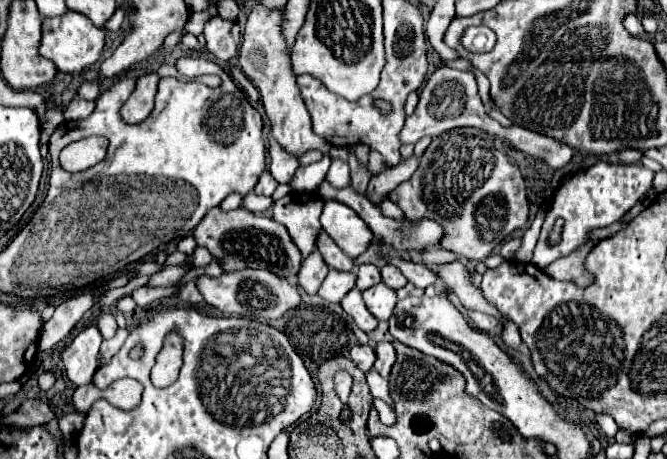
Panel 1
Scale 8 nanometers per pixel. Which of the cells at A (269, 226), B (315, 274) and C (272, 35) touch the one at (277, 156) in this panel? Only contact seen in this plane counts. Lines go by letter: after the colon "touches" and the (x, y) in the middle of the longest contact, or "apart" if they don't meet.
A: apart
B: apart
C: touches (281, 148)

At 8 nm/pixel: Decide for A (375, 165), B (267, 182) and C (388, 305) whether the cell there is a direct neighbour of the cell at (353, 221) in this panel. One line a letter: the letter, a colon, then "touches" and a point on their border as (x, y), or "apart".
A: apart
B: apart
C: apart

